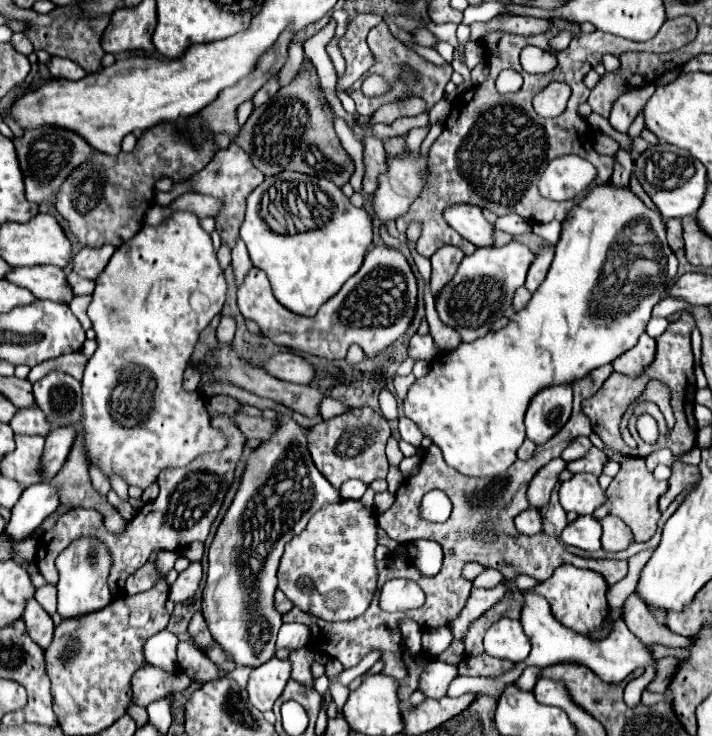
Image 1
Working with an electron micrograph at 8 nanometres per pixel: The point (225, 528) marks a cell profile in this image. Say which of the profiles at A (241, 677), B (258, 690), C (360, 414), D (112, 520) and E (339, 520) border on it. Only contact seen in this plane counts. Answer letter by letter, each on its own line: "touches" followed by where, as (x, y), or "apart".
A: touches (245, 665)
B: touches (264, 662)
C: touches (315, 464)
D: apart
E: touches (298, 534)

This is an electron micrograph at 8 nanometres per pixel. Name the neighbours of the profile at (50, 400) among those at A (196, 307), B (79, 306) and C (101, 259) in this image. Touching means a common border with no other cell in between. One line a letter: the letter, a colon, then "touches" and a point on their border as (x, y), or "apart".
A: touches (81, 404)
B: apart
C: apart

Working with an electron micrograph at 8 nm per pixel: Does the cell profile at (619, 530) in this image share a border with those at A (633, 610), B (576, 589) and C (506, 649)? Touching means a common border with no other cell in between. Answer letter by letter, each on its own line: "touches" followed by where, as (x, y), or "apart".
A: apart
B: apart
C: apart

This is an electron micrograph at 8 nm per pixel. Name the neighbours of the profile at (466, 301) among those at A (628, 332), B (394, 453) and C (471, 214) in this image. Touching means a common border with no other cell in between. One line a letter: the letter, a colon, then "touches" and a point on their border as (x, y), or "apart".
A: touches (476, 338)
B: apart
C: touches (485, 247)

